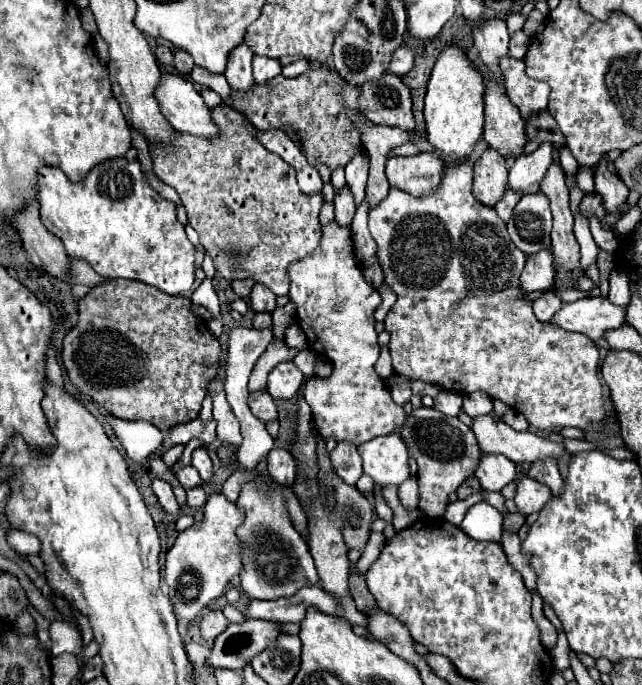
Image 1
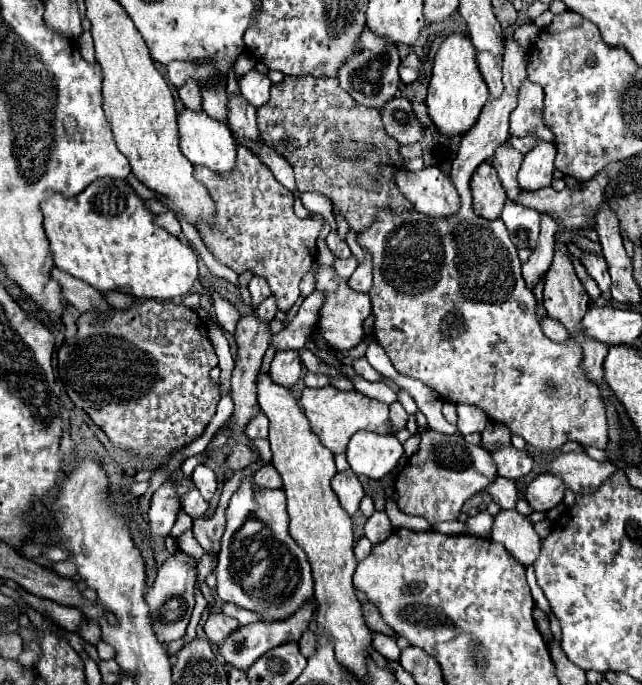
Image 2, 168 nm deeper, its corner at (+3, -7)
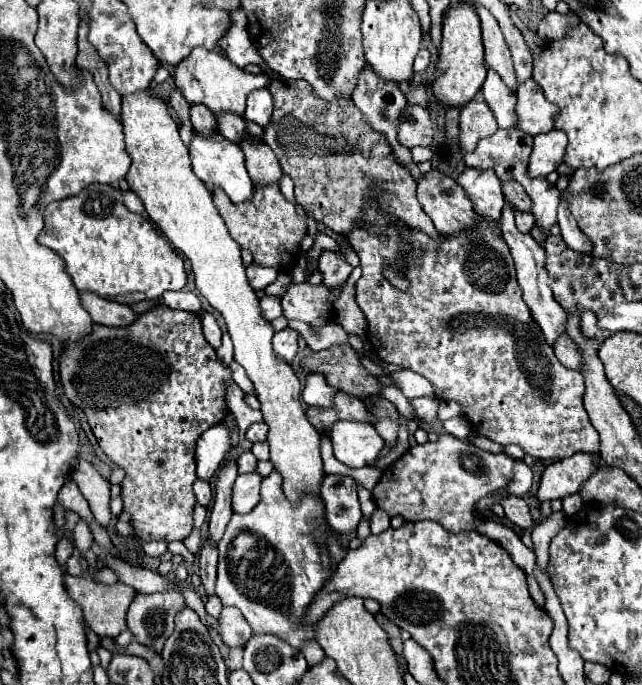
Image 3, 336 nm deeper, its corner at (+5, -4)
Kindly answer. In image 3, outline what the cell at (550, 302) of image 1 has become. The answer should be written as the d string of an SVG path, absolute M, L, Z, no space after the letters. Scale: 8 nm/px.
M563 333L557 337L555 345L553 345L553 351L555 351L555 357L569 369L579 369L581 367L581 355L577 351L577 345L573 343L573 339Z

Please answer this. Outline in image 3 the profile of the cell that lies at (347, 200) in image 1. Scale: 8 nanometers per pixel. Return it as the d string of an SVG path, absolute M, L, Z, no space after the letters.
M323 249L319 255L319 271L323 273L323 283L329 289L333 289L333 287L339 287L349 277L353 267L345 261L341 253Z

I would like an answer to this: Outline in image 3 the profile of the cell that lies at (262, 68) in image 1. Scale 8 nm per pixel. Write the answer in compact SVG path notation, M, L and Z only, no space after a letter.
M267 87L249 93L247 109L245 109L245 117L249 121L265 127L267 123L271 123L271 111L273 111L273 97Z

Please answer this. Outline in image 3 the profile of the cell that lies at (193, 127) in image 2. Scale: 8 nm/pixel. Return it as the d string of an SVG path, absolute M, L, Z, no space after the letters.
M193 131L191 143L189 143L189 157L191 157L193 173L209 187L211 185L221 187L231 197L231 201L237 201L237 203L243 203L251 197L253 181L245 169L245 155L237 143L227 141L227 137L223 137L221 133L203 135L199 131Z

